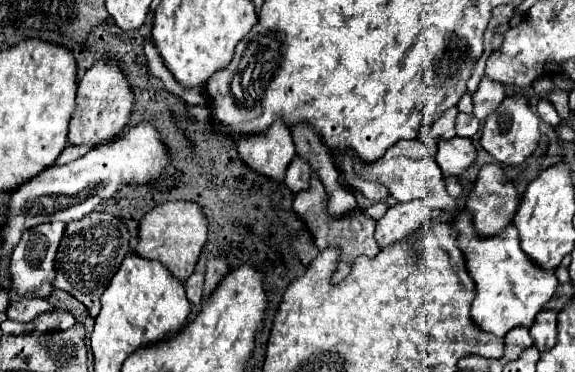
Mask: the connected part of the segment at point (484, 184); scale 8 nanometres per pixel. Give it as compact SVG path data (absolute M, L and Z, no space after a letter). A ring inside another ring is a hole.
M484 164L478 172L478 178L474 182L474 188L466 196L466 212L472 216L474 230L478 234L498 234L506 226L512 224L512 218L516 216L516 210L520 208L520 196L516 192L516 186L512 180L506 178L506 172L498 164Z

